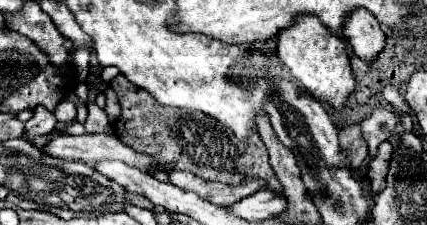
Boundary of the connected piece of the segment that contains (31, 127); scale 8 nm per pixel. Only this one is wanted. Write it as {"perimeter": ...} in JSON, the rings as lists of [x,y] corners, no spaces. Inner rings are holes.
{"perimeter":[[[36,107],[36,109],[34,109],[34,117],[26,121],[24,137],[26,137],[26,139],[32,139],[32,137],[48,135],[54,127],[56,127],[56,117],[54,117],[54,113],[46,111],[44,107]]]}

